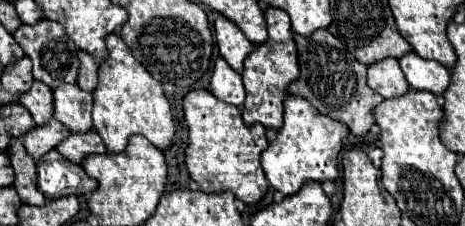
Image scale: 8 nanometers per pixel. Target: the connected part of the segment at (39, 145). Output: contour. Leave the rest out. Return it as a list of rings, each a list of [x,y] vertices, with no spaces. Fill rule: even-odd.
[[[51,119],[47,125],[35,127],[29,133],[25,133],[23,135],[23,143],[25,143],[25,149],[29,151],[29,155],[33,159],[39,159],[49,149],[55,149],[69,135],[71,135],[71,131],[65,129],[65,125],[61,125],[61,121]]]

